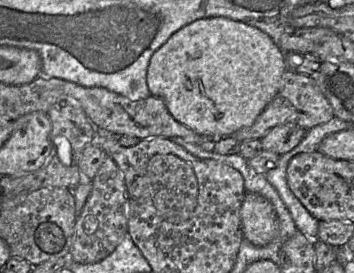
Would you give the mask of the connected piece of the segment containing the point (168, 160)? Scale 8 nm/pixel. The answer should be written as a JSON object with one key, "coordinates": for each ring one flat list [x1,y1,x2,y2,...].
{"coordinates":[[155,154,147,164,146,187,157,213,171,223,186,221,193,214,198,201,198,182,189,163,174,154]]}

